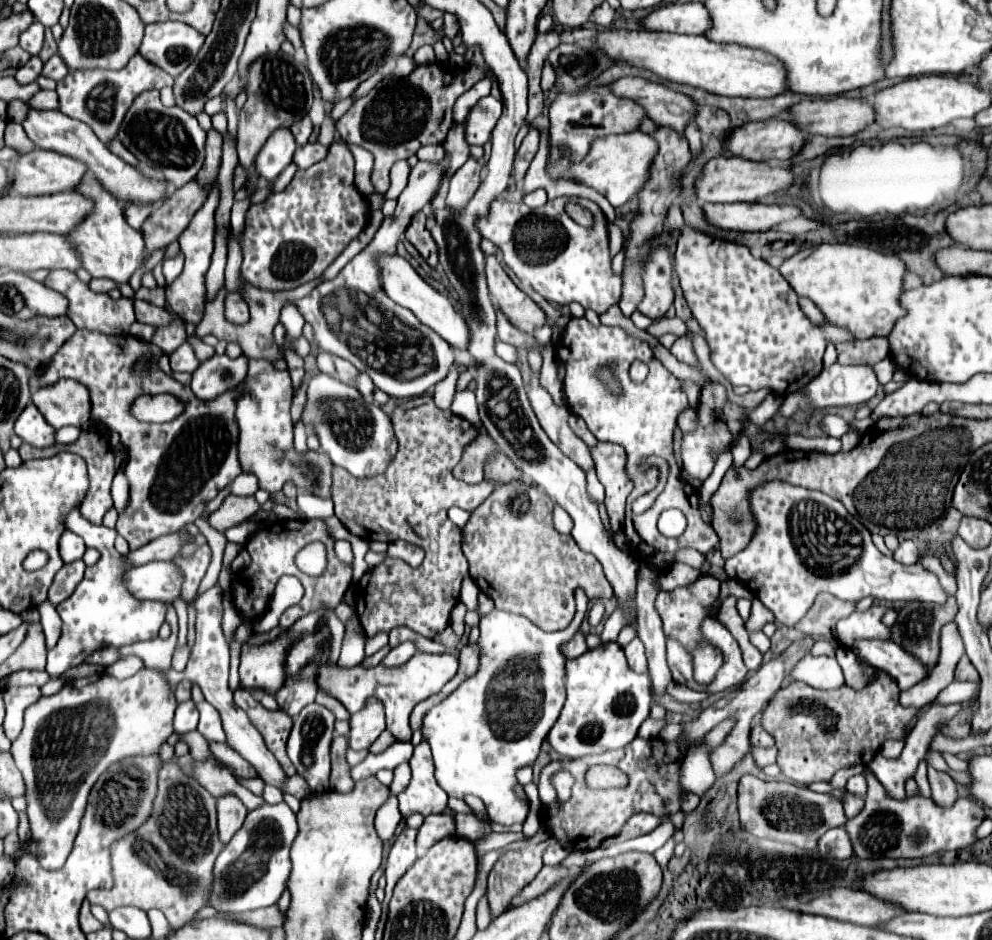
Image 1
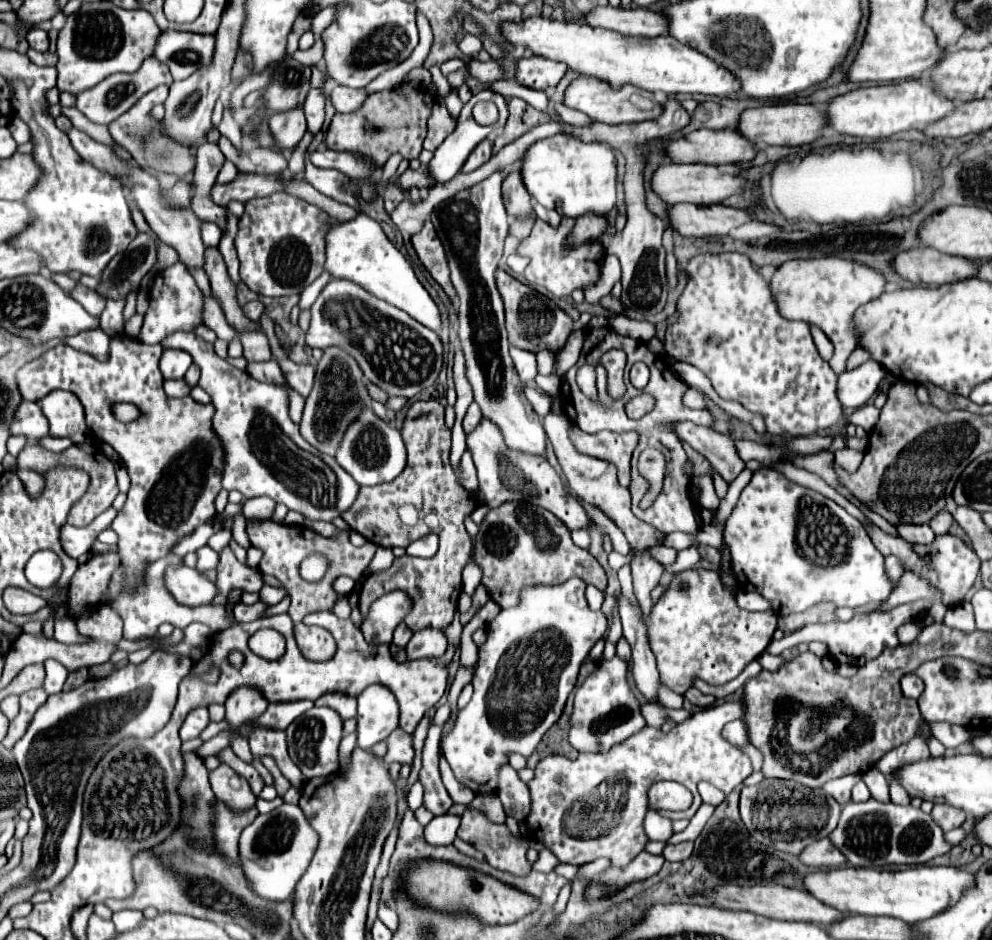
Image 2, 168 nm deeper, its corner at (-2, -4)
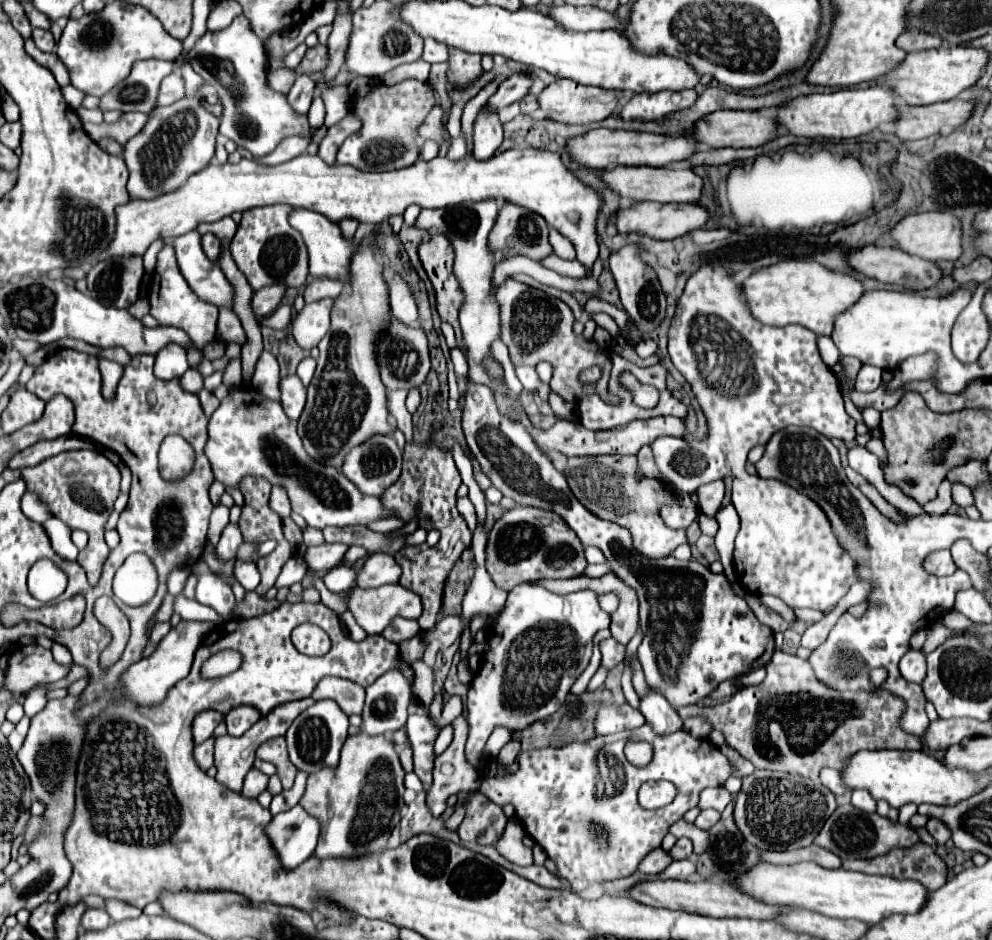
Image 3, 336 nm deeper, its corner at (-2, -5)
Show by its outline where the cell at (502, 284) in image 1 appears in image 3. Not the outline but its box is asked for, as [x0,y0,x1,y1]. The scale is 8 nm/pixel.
[497,278,619,404]

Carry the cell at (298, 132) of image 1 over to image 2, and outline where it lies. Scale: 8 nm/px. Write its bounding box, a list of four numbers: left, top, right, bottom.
[305,89,325,133]

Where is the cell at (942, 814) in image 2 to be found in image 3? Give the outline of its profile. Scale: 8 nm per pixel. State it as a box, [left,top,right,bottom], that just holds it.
[925,818,951,846]

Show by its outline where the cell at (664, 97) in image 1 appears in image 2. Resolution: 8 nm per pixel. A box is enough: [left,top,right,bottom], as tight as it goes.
[563,77,661,123]

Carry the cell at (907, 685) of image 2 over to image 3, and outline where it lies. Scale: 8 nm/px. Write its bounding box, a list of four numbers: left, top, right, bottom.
[899,650,927,684]

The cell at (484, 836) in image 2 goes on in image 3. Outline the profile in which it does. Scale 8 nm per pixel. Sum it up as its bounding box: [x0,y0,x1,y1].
[457,792,507,846]

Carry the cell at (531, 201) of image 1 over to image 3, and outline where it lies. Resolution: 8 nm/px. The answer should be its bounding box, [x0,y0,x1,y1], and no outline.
[549,228,575,260]

